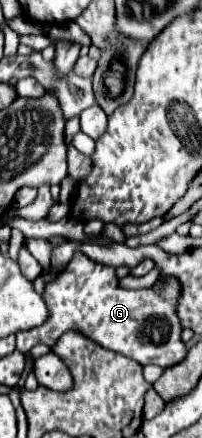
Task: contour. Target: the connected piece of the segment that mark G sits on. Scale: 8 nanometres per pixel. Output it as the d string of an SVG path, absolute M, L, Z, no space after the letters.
M74 253L68 267L58 273L58 279L48 283L42 297L46 299L50 319L32 329L16 333L16 347L22 353L30 353L36 343L52 347L66 331L80 331L104 349L116 351L124 357L138 361L140 365L158 365L162 369L174 367L180 359L186 359L186 345L180 339L182 327L176 317L178 281L164 279L150 289L124 291L118 287L116 269L110 265L94 263L88 257Z

